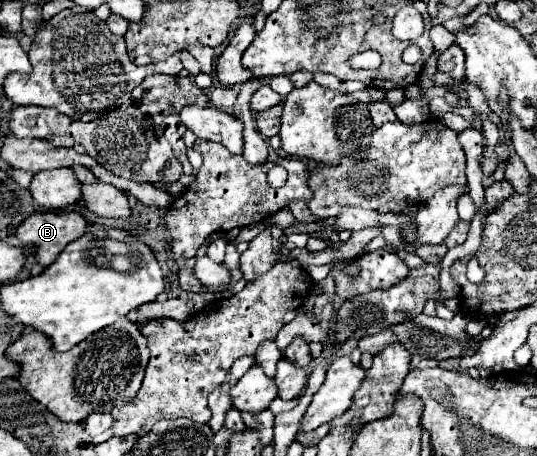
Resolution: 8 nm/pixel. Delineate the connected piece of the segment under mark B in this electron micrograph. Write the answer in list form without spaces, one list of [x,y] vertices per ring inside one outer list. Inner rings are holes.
[[[75,210],[35,212],[31,218],[27,218],[27,222],[21,222],[17,228],[17,238],[25,246],[31,246],[41,266],[49,266],[69,242],[87,232],[85,228],[85,218]]]

